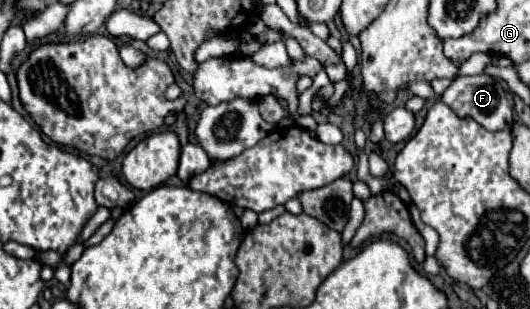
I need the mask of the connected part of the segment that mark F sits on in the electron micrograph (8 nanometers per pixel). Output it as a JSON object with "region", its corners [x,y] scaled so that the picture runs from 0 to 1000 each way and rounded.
{"region":[[[906,239],[906,246],[868,246],[853,259],[853,272],[830,311],[830,324],[842,343],[849,343],[864,382],[891,382],[909,414],[925,427],[940,427],[940,421],[962,421],[970,401],[970,362],[955,311],[958,311],[958,291],[947,259],[932,259],[928,246]]]}

